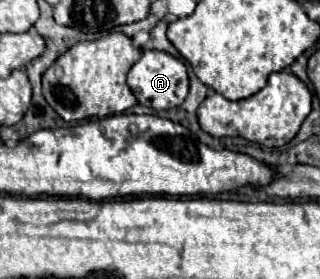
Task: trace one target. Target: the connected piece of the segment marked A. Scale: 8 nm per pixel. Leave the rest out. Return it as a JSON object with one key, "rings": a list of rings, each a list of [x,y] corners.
{"rings":[[[143,51],[141,59],[131,67],[131,71],[127,75],[127,83],[133,91],[133,95],[137,97],[137,101],[155,111],[173,109],[173,107],[181,105],[185,101],[187,89],[189,89],[189,77],[187,77],[185,63],[165,51]]]}

